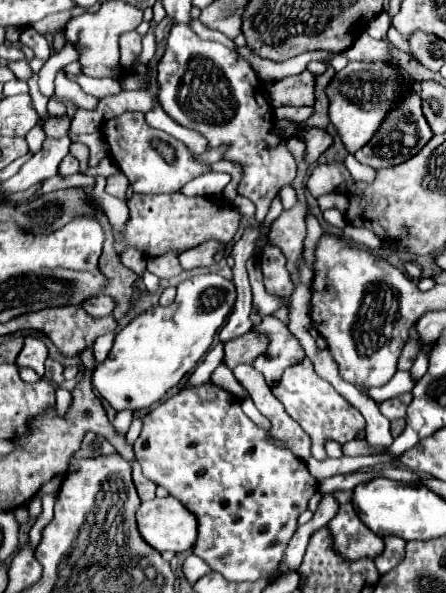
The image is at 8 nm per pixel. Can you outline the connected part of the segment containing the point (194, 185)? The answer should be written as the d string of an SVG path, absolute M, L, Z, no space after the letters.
M207 172L207 174L191 180L191 184L185 184L179 192L185 196L213 196L217 192L223 192L223 188L229 184L229 180L231 180L229 174Z

